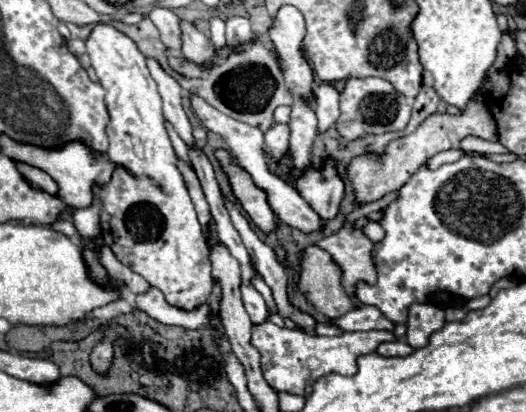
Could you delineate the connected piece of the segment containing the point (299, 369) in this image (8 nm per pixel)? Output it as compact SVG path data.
M264 321L264 325L252 325L252 345L260 351L260 365L264 379L276 391L288 391L296 395L312 393L312 385L316 379L328 373L352 375L356 373L356 357L374 353L380 343L396 341L392 331L356 331L356 333L342 333L338 337L320 337L320 335L306 335L298 329L278 327L272 321Z

